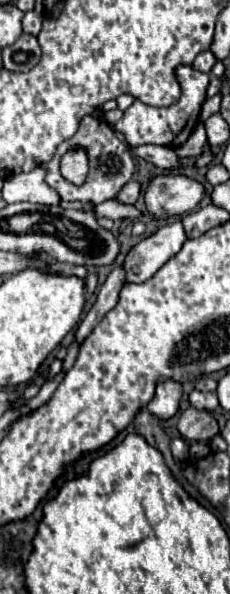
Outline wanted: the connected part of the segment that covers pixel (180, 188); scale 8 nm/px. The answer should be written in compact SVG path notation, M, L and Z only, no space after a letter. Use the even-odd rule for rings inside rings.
M181 175L155 177L145 191L145 203L149 213L161 219L193 211L201 197L203 185Z

